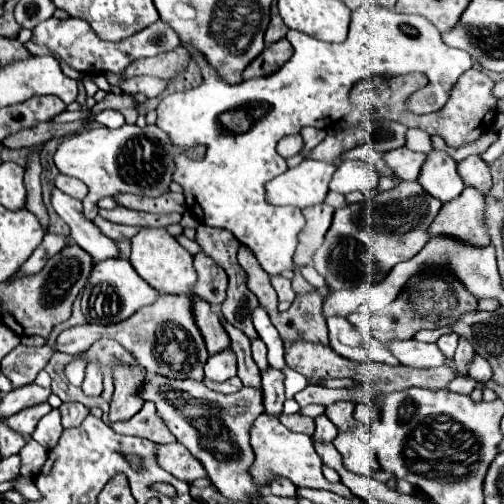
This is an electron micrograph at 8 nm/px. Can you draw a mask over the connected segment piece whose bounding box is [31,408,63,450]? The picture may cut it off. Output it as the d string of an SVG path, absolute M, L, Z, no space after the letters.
M55 408L55 410L51 410L49 414L45 414L45 416L39 420L39 424L37 424L35 432L31 434L31 438L33 438L35 442L39 442L43 448L49 450L51 446L55 446L55 442L57 442L59 436L61 436L61 432L63 432L61 412Z

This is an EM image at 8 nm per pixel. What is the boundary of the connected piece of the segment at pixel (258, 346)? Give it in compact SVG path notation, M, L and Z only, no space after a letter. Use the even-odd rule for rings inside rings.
M251 340L253 344L251 344L251 348L253 348L253 360L255 360L255 364L261 368L261 370L265 370L267 366L269 366L269 362L267 362L267 348L263 346L263 342L261 340Z

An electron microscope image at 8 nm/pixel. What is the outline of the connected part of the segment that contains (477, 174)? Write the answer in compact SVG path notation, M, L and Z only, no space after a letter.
M469 156L463 162L457 162L459 176L463 178L465 186L477 188L481 194L489 194L491 190L491 172L489 166L479 156Z

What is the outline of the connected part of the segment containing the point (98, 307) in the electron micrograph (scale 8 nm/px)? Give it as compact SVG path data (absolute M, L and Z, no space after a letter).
M103 260L91 270L91 276L81 290L81 310L89 324L117 324L133 316L139 308L155 302L157 292L135 274L127 260Z

